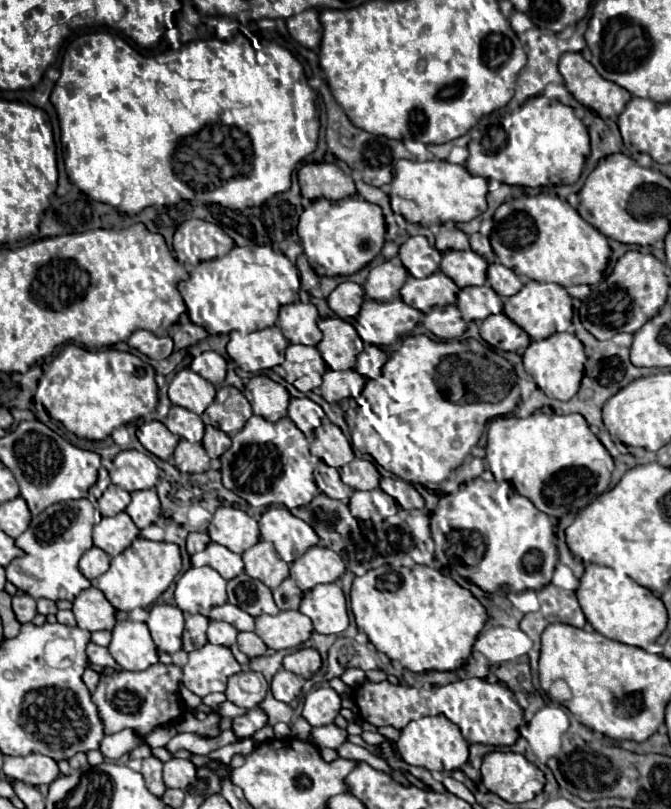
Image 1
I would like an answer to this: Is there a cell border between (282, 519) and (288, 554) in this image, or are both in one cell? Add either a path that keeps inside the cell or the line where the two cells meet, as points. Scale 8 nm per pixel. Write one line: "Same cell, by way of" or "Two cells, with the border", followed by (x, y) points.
Same cell, by way of (279, 542)

